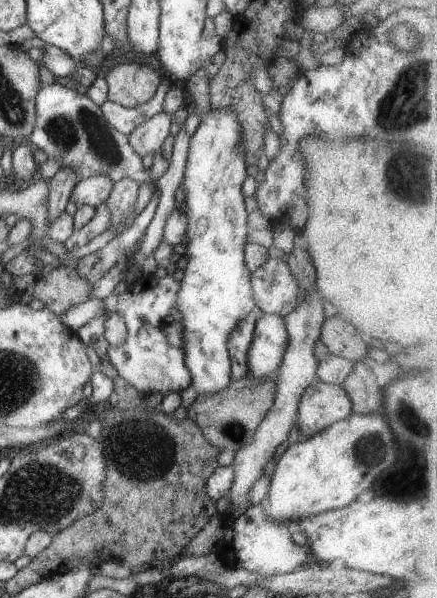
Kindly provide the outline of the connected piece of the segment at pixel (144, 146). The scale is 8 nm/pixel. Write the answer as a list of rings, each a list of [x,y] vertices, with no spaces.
[[[160,112],[141,123],[139,127],[135,127],[128,136],[133,151],[142,158],[148,154],[154,154],[170,136],[171,124],[172,115]]]

